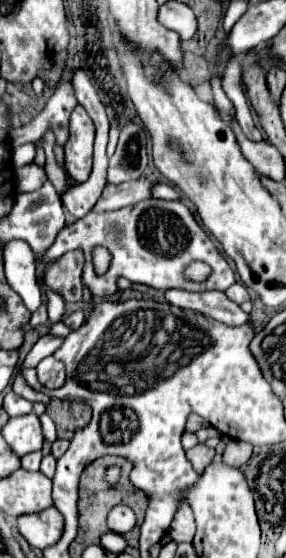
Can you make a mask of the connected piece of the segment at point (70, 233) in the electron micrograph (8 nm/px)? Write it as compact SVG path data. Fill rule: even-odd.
M147 199L141 201L139 205L123 207L117 211L103 211L95 213L91 211L87 217L81 221L75 221L73 225L65 227L55 243L47 249L44 256L36 260L36 277L41 291L45 292L47 301L48 318L51 322L57 323L63 317L65 311L65 301L59 293L51 291L44 280L45 265L48 265L59 259L63 253L81 249L85 257L83 265L83 283L91 291L93 297L111 297L119 291L117 279L125 277L131 283L141 283L159 291L167 289L187 289L187 291L225 291L235 283L235 273L229 267L227 259L217 251L215 243L211 237L203 231L203 227L195 221L193 213L181 203L181 201L163 201L163 199ZM95 245L103 245L111 251L113 261L109 271L99 277L93 271L91 263L91 249ZM191 261L205 261L213 267L213 275L209 281L203 283L193 283L193 281L181 281L181 271L191 263Z

